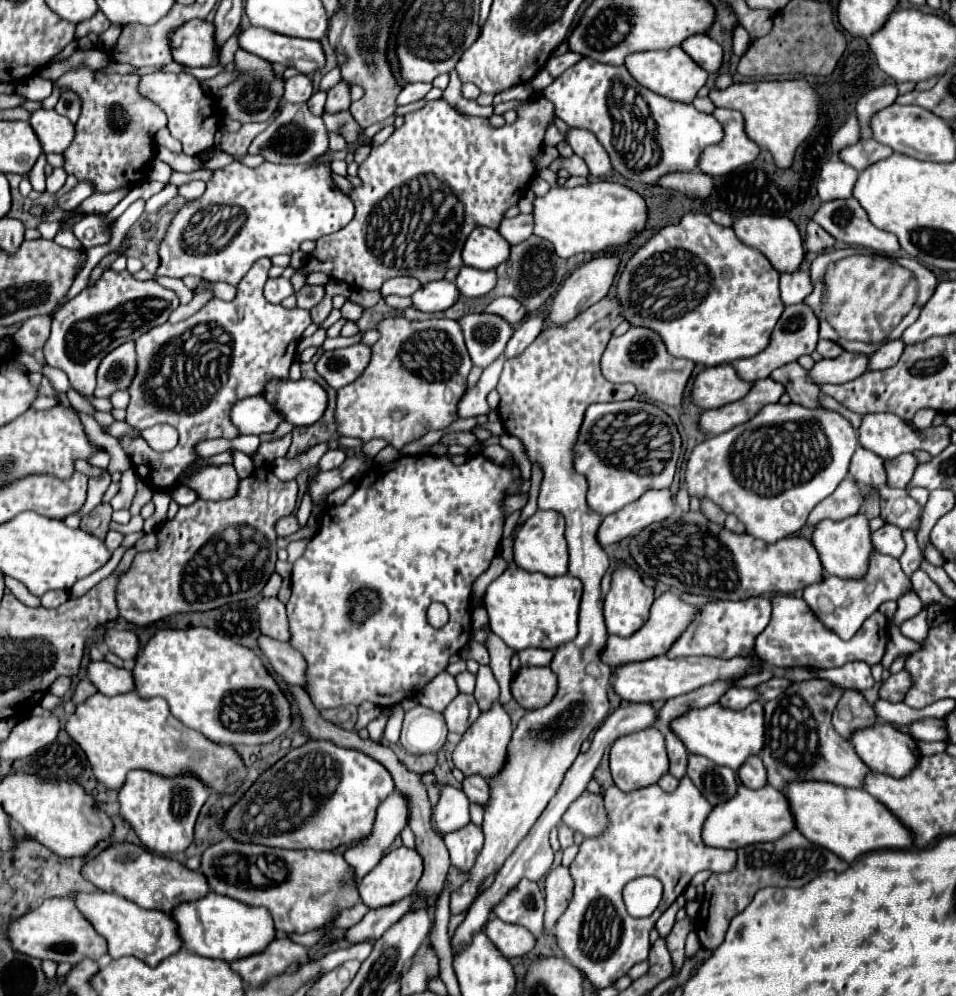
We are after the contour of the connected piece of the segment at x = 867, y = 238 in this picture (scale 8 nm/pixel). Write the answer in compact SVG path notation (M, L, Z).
M853 197L821 203L813 221L847 245L859 245L885 255L899 251L897 237L889 231L877 229Z

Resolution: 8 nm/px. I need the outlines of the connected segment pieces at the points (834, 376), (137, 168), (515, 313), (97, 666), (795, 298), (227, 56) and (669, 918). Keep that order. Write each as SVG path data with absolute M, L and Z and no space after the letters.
M843 351L837 359L821 359L819 363L815 363L815 367L809 371L809 377L817 385L847 383L863 375L867 371L867 365L869 365L869 355Z
M81 65L81 67L67 71L63 77L59 77L57 83L69 85L81 97L81 115L75 127L75 137L69 149L65 149L63 153L65 155L63 169L75 175L79 181L91 181L99 193L115 191L127 183L141 181L149 169L147 163L151 163L153 159L153 137L157 129L167 125L167 119L165 119L165 113L157 105L153 105L151 101L139 95L137 91L139 77L133 73L129 75L93 73L89 67Z
M497 297L495 301L491 301L487 307L485 307L485 313L493 313L497 317L503 317L505 321L509 321L509 325L519 325L527 313L525 313L525 307L513 299L513 297Z
M107 661L89 663L89 681L103 695L121 695L135 689L133 673L129 669L119 669Z
M793 271L793 273L783 273L781 275L781 299L785 305L801 303L809 293L811 293L811 275L809 271Z
M237 33L221 47L221 53L219 53L219 65L221 67L227 67L231 61L233 61L233 55L235 55L235 49L237 49Z
M680 895L675 903L659 917L659 921L655 923L655 929L657 929L657 933L659 933L659 937L667 937L667 933L671 931L671 927L673 927L673 923L675 923L675 913L681 909L681 907L685 906L685 898L683 895Z

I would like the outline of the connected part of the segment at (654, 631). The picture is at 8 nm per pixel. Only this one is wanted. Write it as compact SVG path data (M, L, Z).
M665 591L661 593L653 607L651 607L651 615L647 619L647 623L633 633L631 637L609 637L607 647L603 649L601 657L605 663L609 663L611 667L623 665L623 663L631 663L631 661L645 661L649 657L657 657L657 655L665 655L669 651L669 647L673 645L673 641L677 641L677 637L689 627L689 623L693 621L693 617L699 613L701 609L695 605L685 603L677 591Z

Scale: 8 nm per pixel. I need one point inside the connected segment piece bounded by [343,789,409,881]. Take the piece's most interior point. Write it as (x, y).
(392, 817)

